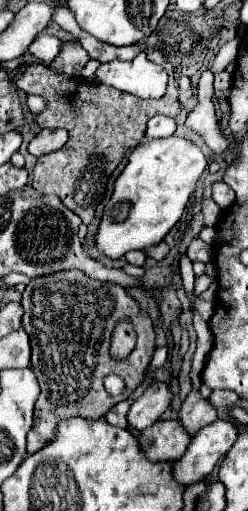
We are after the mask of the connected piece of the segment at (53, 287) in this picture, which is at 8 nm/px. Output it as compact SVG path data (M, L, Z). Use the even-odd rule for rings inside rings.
M75 269L31 279L21 303L25 309L23 329L31 337L31 367L41 385L41 395L35 403L35 427L27 435L27 453L31 455L53 439L55 425L61 419L73 415L101 417L115 403L127 399L151 365L157 335L149 315L139 309L137 301L131 299L121 285L89 279ZM121 317L145 317L145 323L137 323L139 341L133 353L125 361L115 361L109 355L109 339ZM111 373L117 373L125 381L125 391L119 397L105 393L103 379ZM37 425L43 425L43 433L37 431Z

